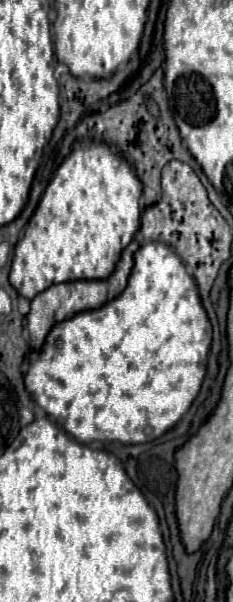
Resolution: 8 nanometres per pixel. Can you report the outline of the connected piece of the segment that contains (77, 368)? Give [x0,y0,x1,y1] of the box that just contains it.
[27,243,213,445]

